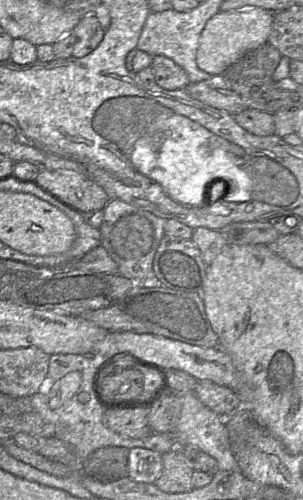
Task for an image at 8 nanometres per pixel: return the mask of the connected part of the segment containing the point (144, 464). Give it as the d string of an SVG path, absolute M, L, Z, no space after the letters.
M146 448L129 450L128 477L135 482L154 484L162 471L162 455Z

